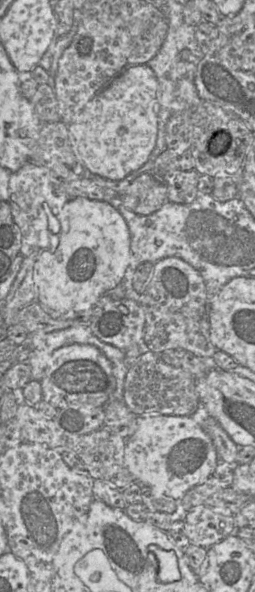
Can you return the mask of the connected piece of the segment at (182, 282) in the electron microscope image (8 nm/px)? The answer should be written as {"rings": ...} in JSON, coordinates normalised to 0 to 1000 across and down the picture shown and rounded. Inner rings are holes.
{"rings":[[[651,434],[604,444],[588,471],[545,502],[545,514],[569,532],[561,573],[584,593],[627,598],[651,591],[718,590],[780,603],[835,603],[851,588],[824,574],[820,514],[804,478],[780,459],[702,434]]]}

